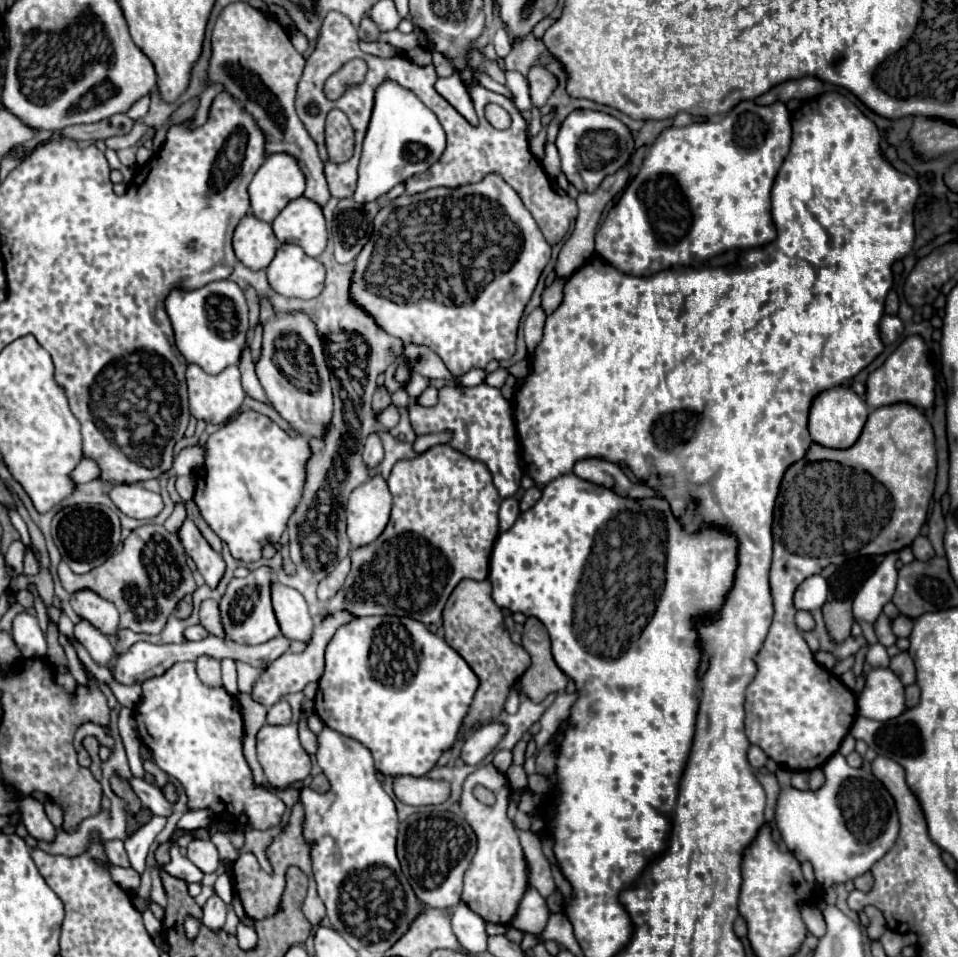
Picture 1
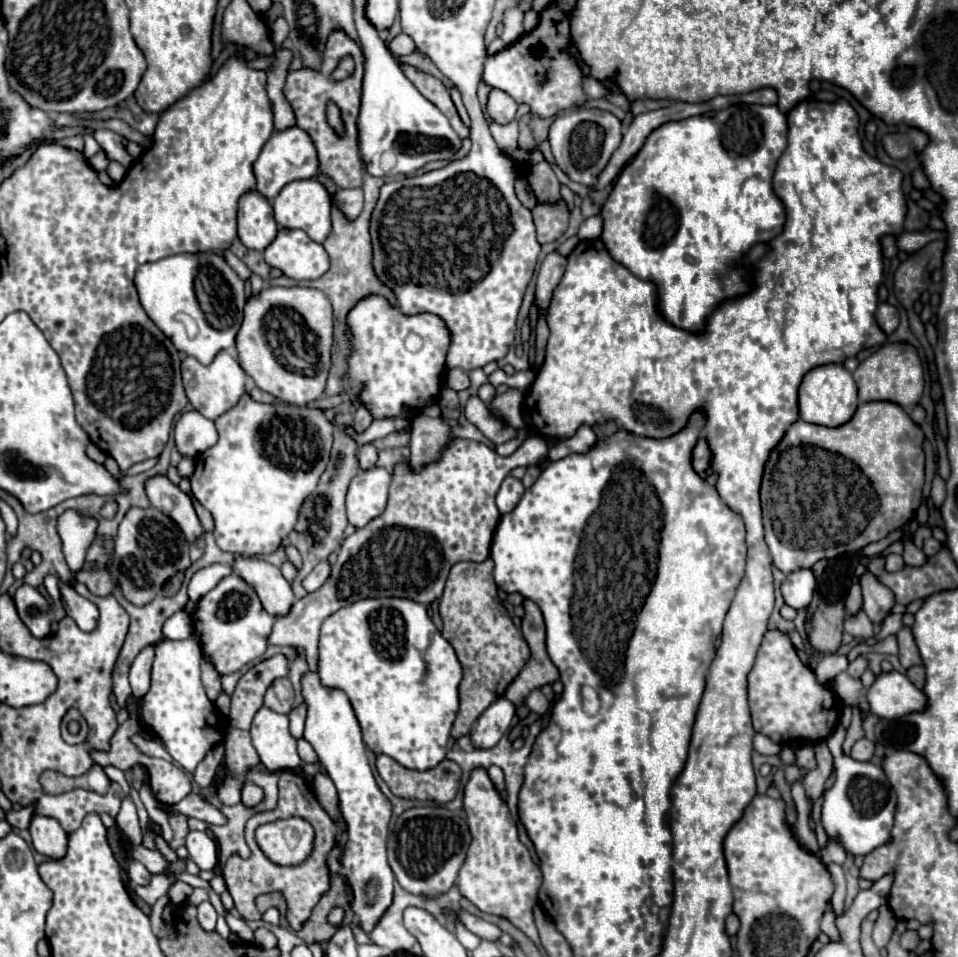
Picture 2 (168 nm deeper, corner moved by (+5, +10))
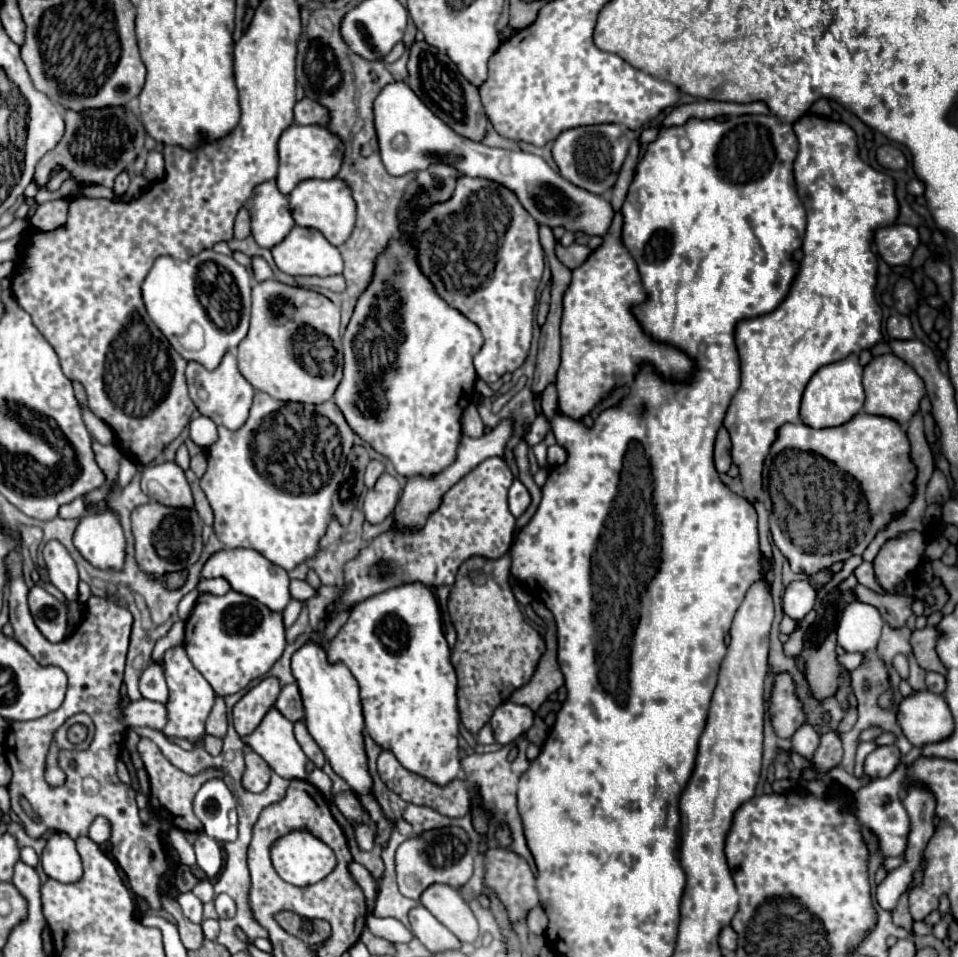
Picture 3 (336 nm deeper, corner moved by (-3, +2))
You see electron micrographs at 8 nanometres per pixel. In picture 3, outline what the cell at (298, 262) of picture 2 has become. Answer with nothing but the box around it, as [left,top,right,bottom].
[272,227,342,275]

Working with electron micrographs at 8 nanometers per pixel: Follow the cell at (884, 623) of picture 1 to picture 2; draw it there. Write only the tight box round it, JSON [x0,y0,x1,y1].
[860,571,896,623]

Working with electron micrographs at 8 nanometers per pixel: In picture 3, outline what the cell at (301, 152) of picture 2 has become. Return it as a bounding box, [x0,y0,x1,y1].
[276,125,342,195]

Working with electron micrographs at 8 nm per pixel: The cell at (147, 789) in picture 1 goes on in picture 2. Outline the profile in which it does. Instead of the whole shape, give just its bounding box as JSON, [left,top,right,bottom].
[164,793,226,825]

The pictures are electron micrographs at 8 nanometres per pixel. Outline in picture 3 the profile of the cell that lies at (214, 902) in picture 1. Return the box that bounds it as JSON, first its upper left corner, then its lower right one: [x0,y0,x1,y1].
[202,919,220,941]

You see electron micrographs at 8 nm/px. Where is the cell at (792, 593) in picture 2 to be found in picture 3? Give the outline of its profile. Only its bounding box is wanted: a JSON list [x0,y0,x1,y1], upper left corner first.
[784,581,816,619]

